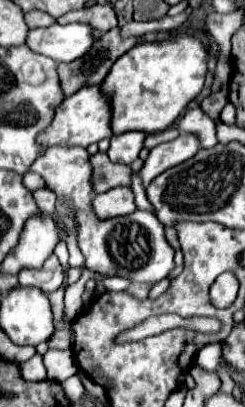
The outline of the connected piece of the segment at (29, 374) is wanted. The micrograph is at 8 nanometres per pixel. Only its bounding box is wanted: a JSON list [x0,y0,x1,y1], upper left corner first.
[18,353,46,381]

